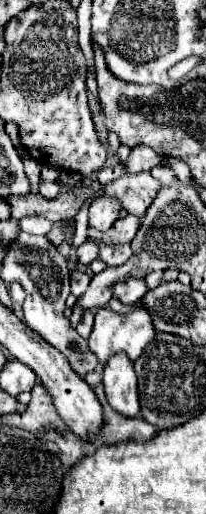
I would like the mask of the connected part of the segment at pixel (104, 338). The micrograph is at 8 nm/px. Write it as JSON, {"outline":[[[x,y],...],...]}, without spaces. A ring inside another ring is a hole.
{"outline":[[[137,303],[137,305],[133,307],[133,311],[131,311],[131,313],[125,313],[125,315],[115,313],[115,311],[111,311],[109,307],[103,307],[103,309],[99,309],[97,315],[95,315],[95,327],[93,327],[91,335],[89,335],[89,349],[99,357],[99,361],[101,361],[103,365],[107,363],[107,359],[109,359],[111,355],[115,355],[115,353],[119,353],[119,351],[125,351],[125,353],[129,355],[129,359],[135,361],[135,359],[141,355],[143,347],[145,347],[153,337],[155,337],[155,329],[153,329],[151,313],[149,313],[141,303]]]}

